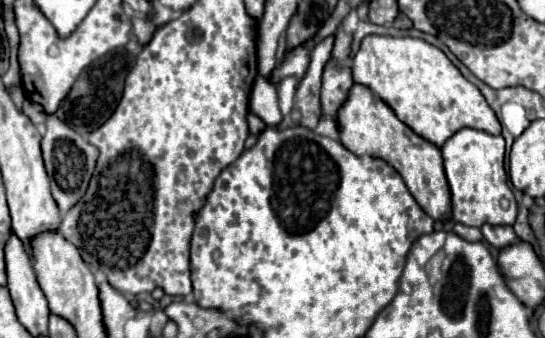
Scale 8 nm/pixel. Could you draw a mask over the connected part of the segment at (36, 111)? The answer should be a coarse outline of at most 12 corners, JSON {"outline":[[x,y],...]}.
{"outline":[[23,102],[23,112],[35,126],[45,124],[47,112],[41,104]]}

